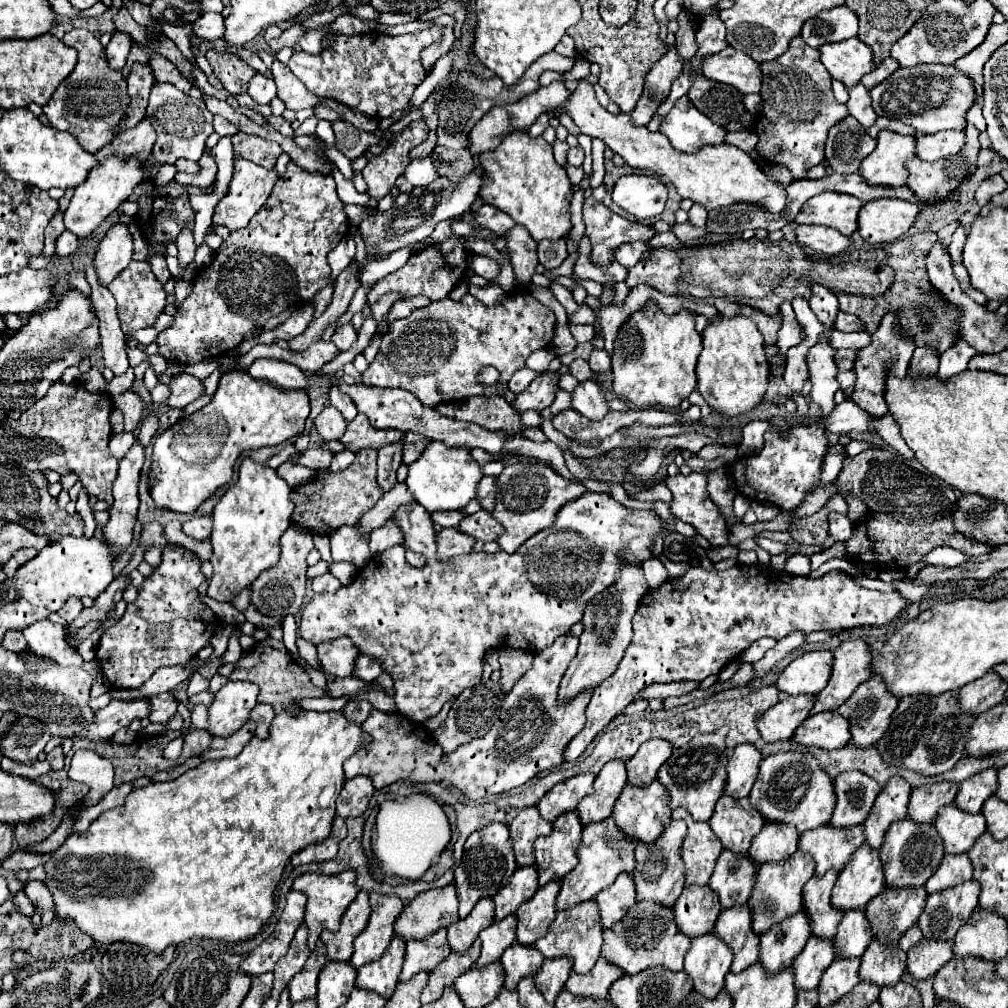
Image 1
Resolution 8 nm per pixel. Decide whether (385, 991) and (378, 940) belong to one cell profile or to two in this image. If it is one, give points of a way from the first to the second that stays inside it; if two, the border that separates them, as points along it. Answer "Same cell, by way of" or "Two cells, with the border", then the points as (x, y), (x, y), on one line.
Two cells, with the border (358, 969), (363, 964), (367, 964), (367, 962), (379, 960), (387, 951), (396, 935)

